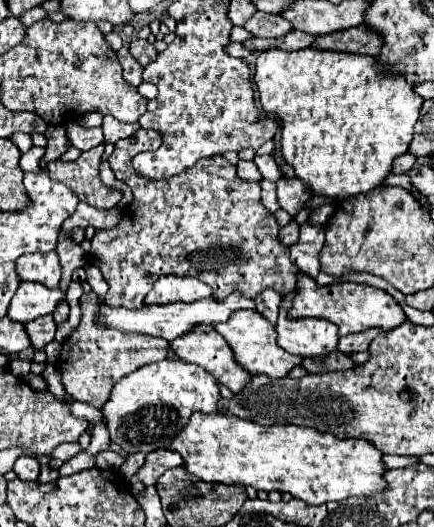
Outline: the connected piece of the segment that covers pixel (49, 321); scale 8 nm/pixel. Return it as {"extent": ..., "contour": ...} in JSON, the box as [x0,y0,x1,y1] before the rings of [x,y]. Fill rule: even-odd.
{"extent":[25,316,57,350],"contour":[[[41,316],[33,322],[27,322],[25,324],[27,328],[27,334],[31,338],[31,344],[35,350],[43,350],[55,336],[55,330],[57,330],[57,324],[53,322],[53,316]]]}

